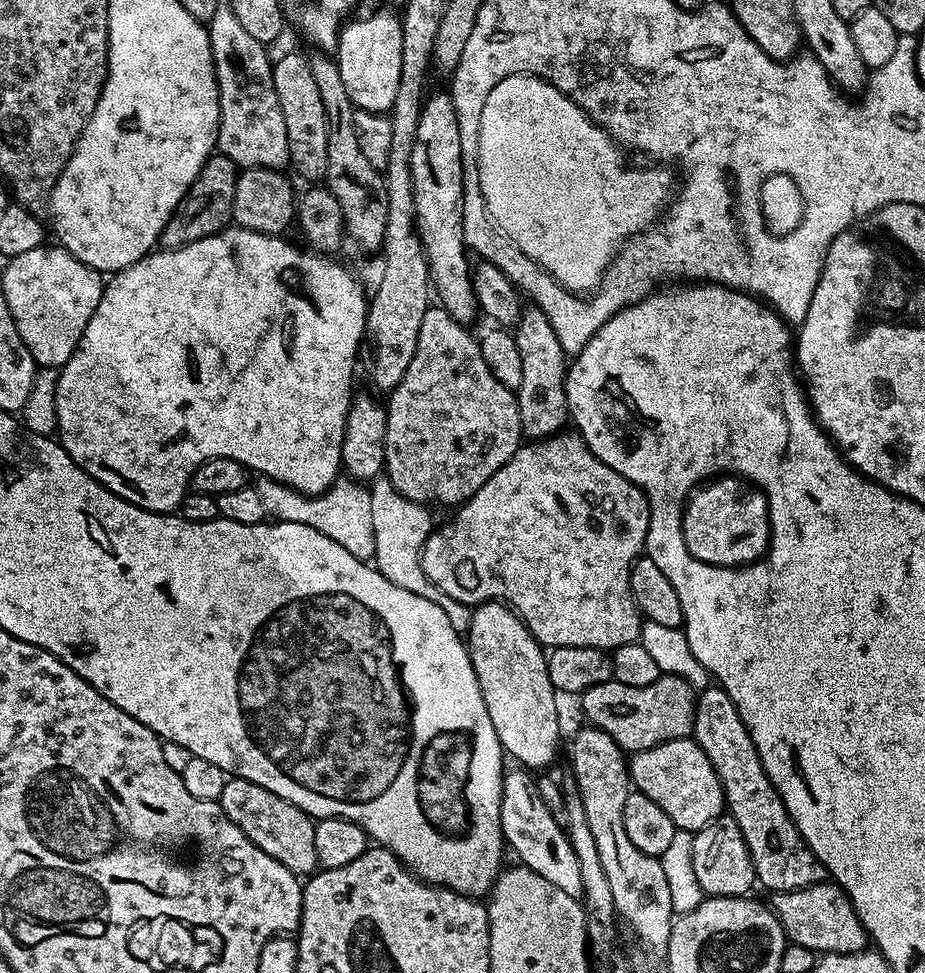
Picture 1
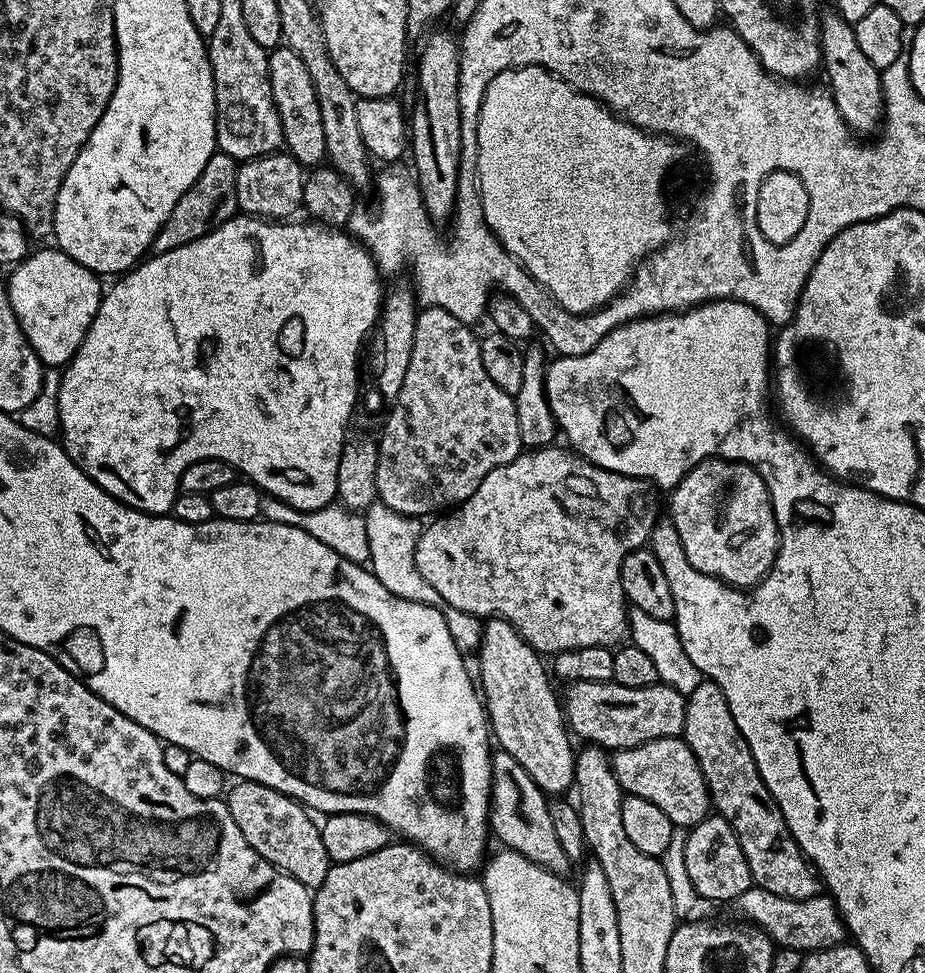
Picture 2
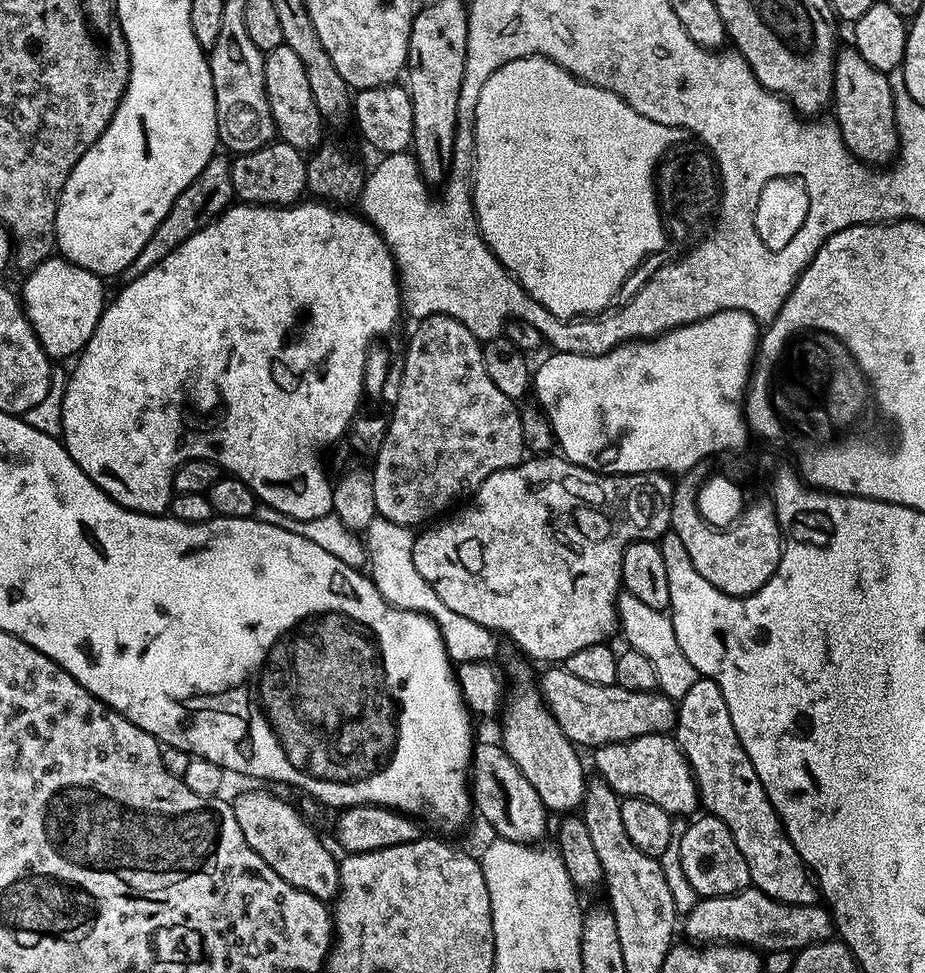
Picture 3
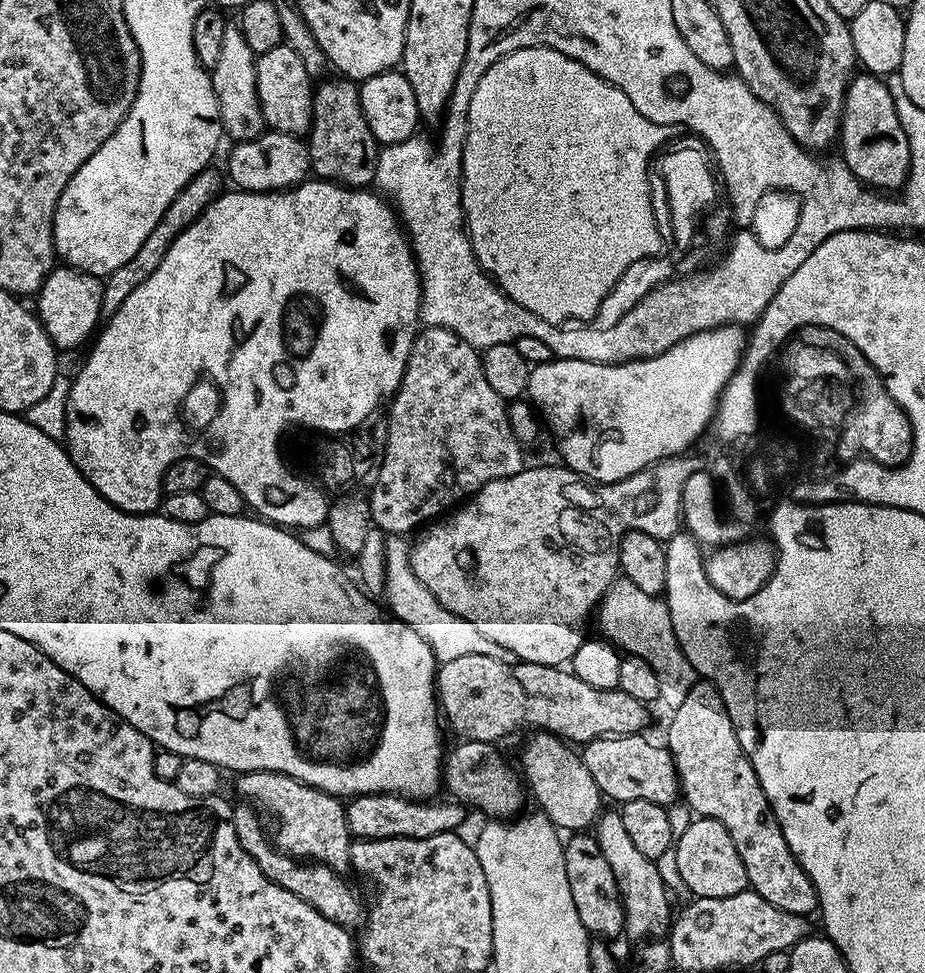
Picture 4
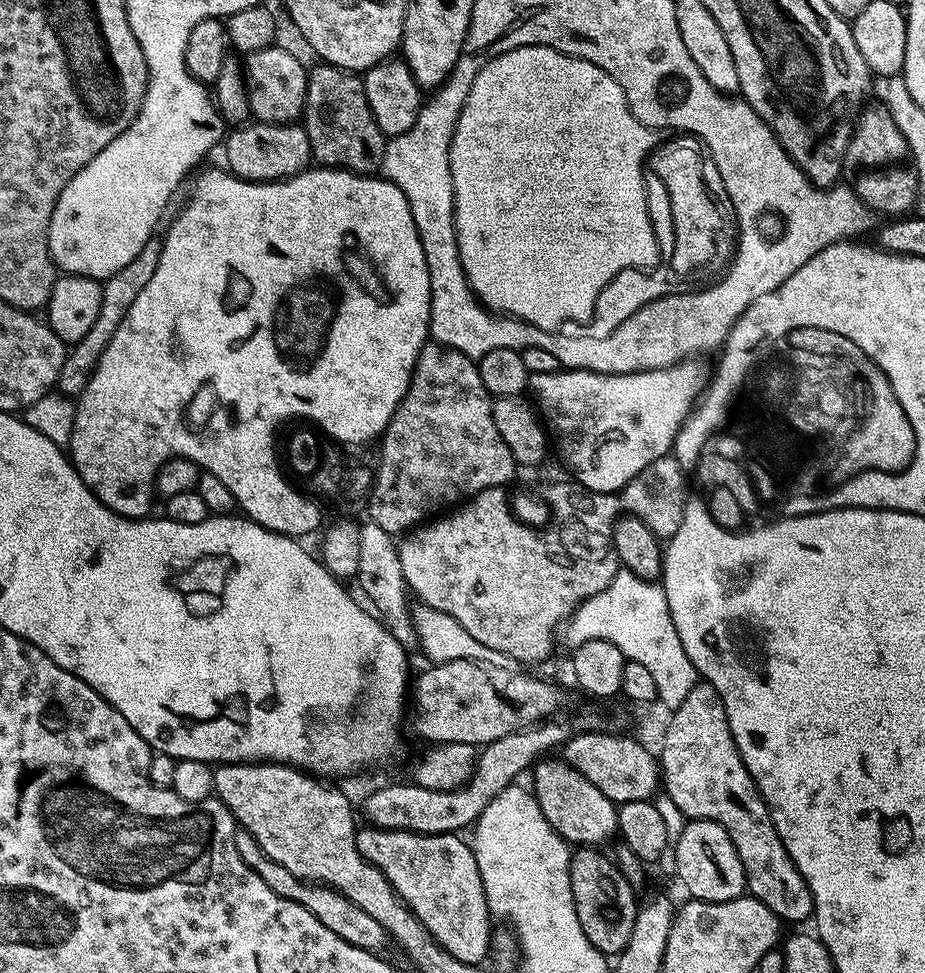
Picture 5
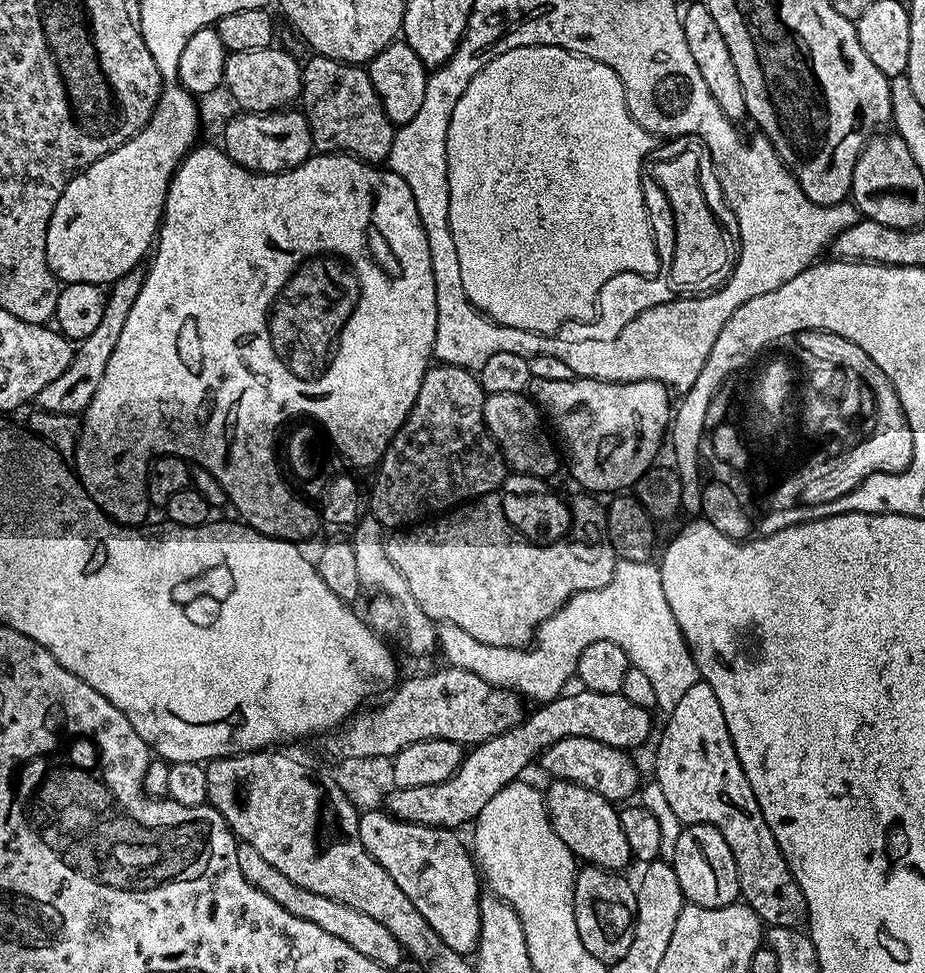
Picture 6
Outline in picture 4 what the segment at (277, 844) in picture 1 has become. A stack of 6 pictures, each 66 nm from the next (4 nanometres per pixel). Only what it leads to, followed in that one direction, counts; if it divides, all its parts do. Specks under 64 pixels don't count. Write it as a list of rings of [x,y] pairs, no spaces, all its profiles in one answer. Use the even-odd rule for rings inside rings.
[[[240,802],[240,805],[237,803],[232,809],[234,834],[238,834],[238,842],[242,846],[242,850],[246,850],[246,854],[250,854],[254,858],[254,862],[258,862],[262,874],[266,874],[266,878],[270,878],[270,882],[282,886],[282,890],[290,890],[290,894],[298,894],[298,898],[302,898],[302,902],[314,906],[314,910],[318,910],[318,914],[330,918],[330,922],[341,924],[343,928],[349,930],[355,929],[355,924],[357,923],[357,927],[362,920],[362,904],[360,908],[351,886],[344,881],[345,877],[341,873],[335,872],[333,868],[327,868],[324,864],[301,862],[299,859],[277,850],[269,833],[268,836],[264,833],[264,824],[260,819],[262,819],[261,813],[247,802]]]

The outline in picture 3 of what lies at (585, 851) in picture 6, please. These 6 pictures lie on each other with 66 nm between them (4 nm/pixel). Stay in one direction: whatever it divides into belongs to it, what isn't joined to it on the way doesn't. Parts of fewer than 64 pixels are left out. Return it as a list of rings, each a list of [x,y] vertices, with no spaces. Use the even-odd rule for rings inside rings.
[[[524,664],[513,666],[513,684],[510,684],[507,689],[506,699],[502,704],[502,716],[504,712],[502,747],[506,750],[506,754],[510,754],[510,758],[514,758],[514,766],[518,766],[518,770],[522,770],[522,774],[526,774],[530,786],[534,786],[534,790],[538,790],[538,798],[542,798],[549,813],[572,814],[584,803],[586,775],[584,776],[584,764],[580,761],[579,754],[581,755],[581,753],[578,751],[577,745],[573,744],[570,738],[566,738],[566,734],[562,734],[562,726],[558,726],[558,722],[554,722],[554,714],[550,714],[550,710],[544,705],[544,695],[541,694],[534,676],[532,680],[532,672],[527,668],[529,665]]]

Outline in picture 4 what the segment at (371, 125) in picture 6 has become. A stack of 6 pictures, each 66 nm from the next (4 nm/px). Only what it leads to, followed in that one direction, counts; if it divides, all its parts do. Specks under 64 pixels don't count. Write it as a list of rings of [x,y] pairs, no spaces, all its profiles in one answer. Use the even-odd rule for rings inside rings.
[[[347,78],[328,79],[321,79],[312,94],[312,127],[306,137],[308,166],[313,177],[363,189],[375,181],[380,148],[362,118],[359,87]]]

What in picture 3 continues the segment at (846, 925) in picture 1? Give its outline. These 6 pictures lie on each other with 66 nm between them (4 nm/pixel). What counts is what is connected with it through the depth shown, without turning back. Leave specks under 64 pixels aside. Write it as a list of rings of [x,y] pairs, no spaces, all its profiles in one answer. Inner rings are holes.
[[[754,886],[743,888],[729,896],[706,896],[682,920],[682,932],[689,941],[700,946],[710,944],[738,944],[764,952],[790,950],[793,954],[802,948],[833,939],[832,914],[827,907],[814,904],[784,904],[759,892]]]

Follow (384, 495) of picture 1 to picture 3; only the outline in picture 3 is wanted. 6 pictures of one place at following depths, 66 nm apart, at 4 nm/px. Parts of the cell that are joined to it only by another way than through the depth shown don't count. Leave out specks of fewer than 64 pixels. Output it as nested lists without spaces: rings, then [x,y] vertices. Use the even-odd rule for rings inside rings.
[[[376,516],[363,533],[362,539],[364,547],[368,550],[366,568],[378,594],[382,594],[382,598],[386,598],[386,602],[390,602],[395,608],[420,612],[435,620],[439,631],[444,629],[444,620],[436,620],[436,612],[449,612],[450,606],[446,606],[446,602],[442,602],[442,598],[434,594],[430,582],[426,582],[426,578],[418,574],[418,566],[414,566],[416,536],[413,529],[407,524],[390,522],[386,518]]]

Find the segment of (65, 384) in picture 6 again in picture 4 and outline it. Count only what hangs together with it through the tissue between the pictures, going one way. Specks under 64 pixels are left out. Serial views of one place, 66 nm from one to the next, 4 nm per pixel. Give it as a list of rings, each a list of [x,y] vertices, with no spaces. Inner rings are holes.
[[[216,166],[203,168],[174,198],[174,202],[170,202],[170,206],[166,206],[162,218],[158,218],[158,226],[154,226],[154,230],[150,230],[150,235],[146,238],[146,242],[142,242],[138,254],[134,254],[134,258],[130,258],[130,262],[118,266],[118,270],[109,272],[103,277],[103,315],[105,317],[115,314],[118,306],[122,306],[122,302],[126,302],[126,298],[130,298],[130,294],[134,294],[134,290],[138,290],[138,286],[142,286],[142,282],[146,282],[146,278],[150,278],[150,274],[154,274],[154,270],[158,270],[158,266],[162,262],[166,250],[174,242],[174,238],[178,238],[178,234],[182,234],[182,230],[186,230],[186,226],[193,224],[216,201],[225,184],[226,180],[221,169],[219,172]]]

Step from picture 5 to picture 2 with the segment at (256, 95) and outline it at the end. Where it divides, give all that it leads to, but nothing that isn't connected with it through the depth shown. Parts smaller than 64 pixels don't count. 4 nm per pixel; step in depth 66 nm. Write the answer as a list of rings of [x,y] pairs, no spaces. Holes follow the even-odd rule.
[[[281,46],[271,49],[268,62],[274,106],[284,131],[283,147],[305,169],[323,165],[328,156],[326,134],[322,130],[322,114],[318,111],[318,94],[314,94],[314,82],[310,82],[310,73],[302,58],[298,58],[294,50]]]

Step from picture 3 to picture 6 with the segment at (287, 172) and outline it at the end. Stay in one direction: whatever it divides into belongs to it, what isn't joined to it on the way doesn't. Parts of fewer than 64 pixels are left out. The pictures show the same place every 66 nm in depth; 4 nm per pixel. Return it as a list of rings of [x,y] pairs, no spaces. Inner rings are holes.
[[[300,110],[236,114],[225,125],[222,139],[222,147],[232,161],[251,172],[285,172],[297,168],[314,152],[308,119]]]

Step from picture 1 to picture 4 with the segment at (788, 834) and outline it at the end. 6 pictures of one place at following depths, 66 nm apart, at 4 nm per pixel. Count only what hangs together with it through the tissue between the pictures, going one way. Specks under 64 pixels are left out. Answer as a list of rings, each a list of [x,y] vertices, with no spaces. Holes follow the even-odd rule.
[[[697,679],[696,685],[686,694],[681,704],[676,704],[676,713],[668,724],[668,753],[674,758],[676,773],[680,779],[682,800],[696,811],[697,817],[705,820],[717,820],[726,826],[734,846],[738,850],[738,858],[742,858],[742,866],[746,866],[748,888],[758,893],[770,906],[778,906],[778,910],[786,910],[790,914],[811,917],[817,911],[820,899],[802,866],[794,858],[790,846],[786,846],[786,838],[778,826],[776,816],[768,804],[766,794],[758,782],[758,774],[754,774],[754,766],[746,758],[742,746],[738,742],[738,734],[734,734],[734,726],[730,722],[730,714],[726,710],[726,702],[722,702],[722,694],[710,681]]]

